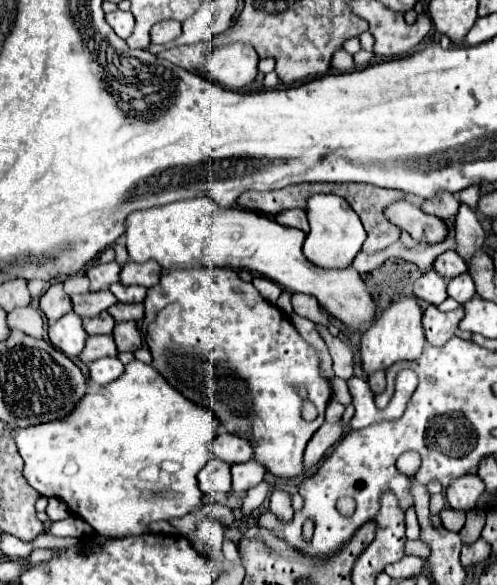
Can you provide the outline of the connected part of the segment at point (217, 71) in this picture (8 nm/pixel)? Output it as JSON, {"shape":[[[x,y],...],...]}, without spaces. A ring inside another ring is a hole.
{"shape":[[[234,42],[214,48],[204,62],[208,78],[224,88],[240,90],[250,84],[258,74],[258,54],[250,44]]]}

